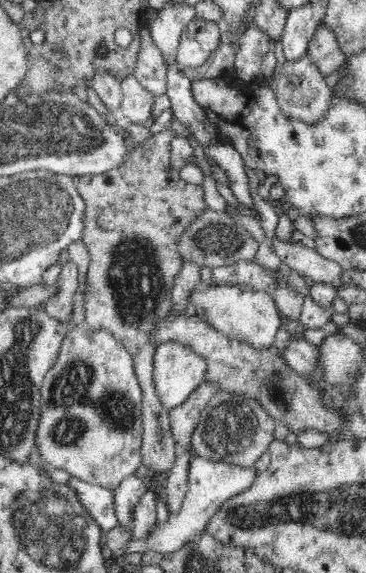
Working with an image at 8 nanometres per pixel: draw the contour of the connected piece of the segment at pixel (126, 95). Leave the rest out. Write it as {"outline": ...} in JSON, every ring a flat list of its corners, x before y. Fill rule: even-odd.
{"outline":[[133,74,121,81,121,91,123,99,119,114,127,122,144,124,151,120,152,105,155,102,154,94,146,90,136,79]]}

